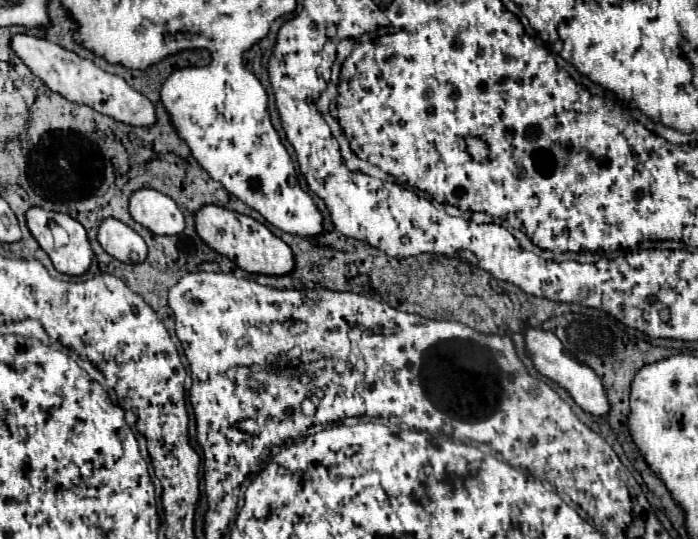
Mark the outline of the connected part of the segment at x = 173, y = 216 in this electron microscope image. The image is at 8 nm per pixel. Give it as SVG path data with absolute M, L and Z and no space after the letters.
M142 188L130 196L130 216L154 234L180 234L184 230L184 214L172 198L158 190Z

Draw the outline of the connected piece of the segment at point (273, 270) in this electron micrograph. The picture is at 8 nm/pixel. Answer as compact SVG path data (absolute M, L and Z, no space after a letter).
M202 206L196 216L196 232L198 236L216 252L230 258L238 268L252 274L288 274L294 268L292 250L274 236L264 224L258 220L238 214L234 210L222 206Z

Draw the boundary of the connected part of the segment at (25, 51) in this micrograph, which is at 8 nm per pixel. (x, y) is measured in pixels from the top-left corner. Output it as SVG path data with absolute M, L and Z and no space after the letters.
M14 34L10 38L10 48L36 78L40 78L52 92L58 92L66 100L86 104L96 112L112 116L130 126L150 126L152 122L156 122L154 106L148 98L144 98L140 92L128 86L124 78L100 70L92 60L84 60L78 54L54 42L48 42L46 38L36 38L28 34Z

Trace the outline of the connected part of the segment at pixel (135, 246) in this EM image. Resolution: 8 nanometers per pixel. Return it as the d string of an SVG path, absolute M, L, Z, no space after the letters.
M106 218L98 228L100 246L120 262L138 264L146 260L144 240L116 218Z

